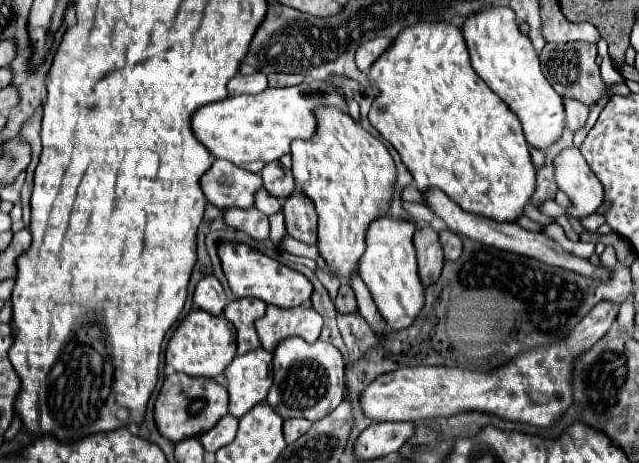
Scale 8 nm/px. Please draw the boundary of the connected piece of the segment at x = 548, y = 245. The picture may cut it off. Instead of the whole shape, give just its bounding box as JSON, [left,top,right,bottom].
[420,189,608,279]

